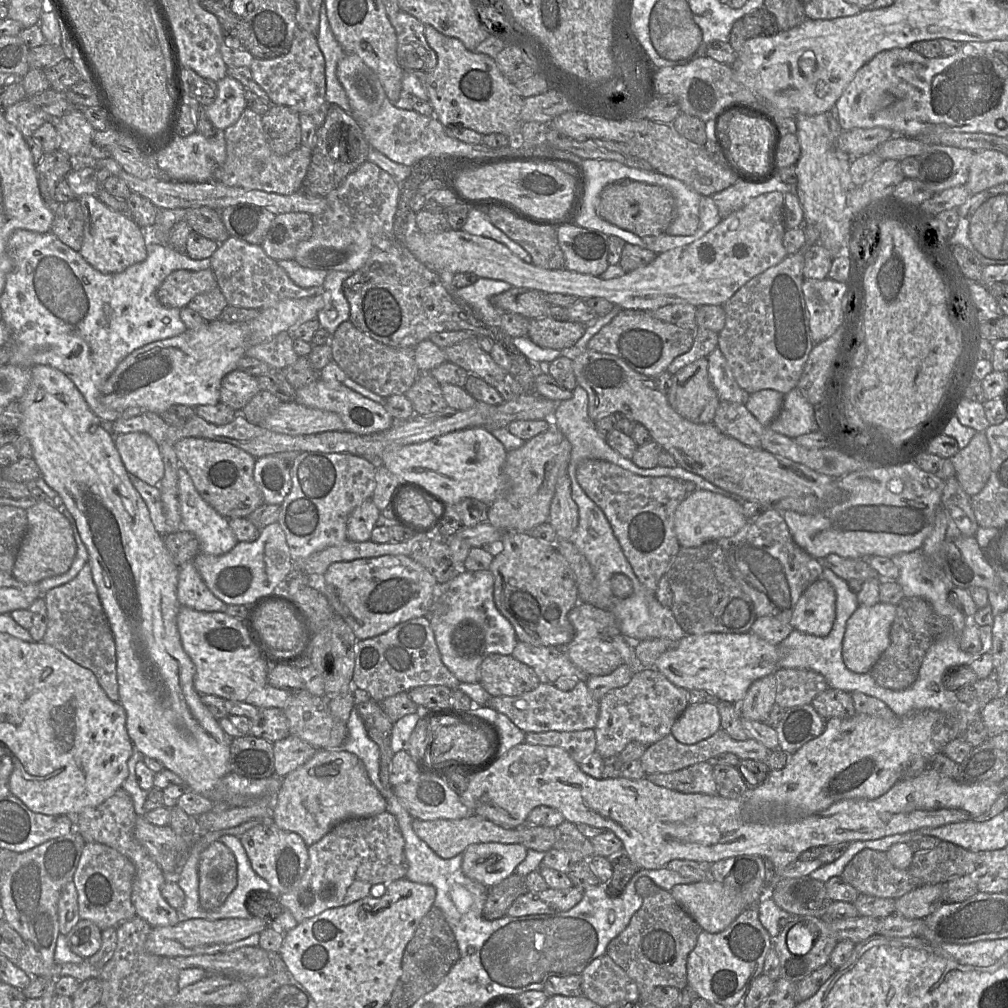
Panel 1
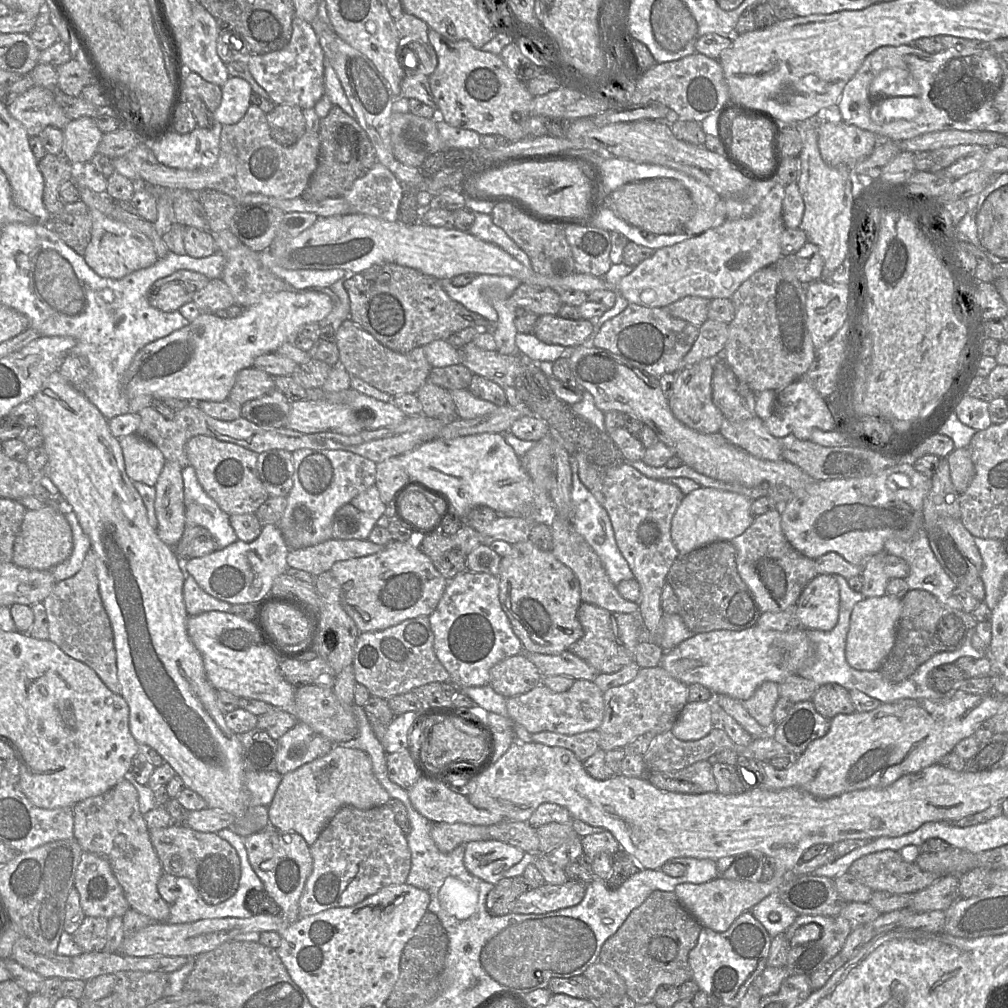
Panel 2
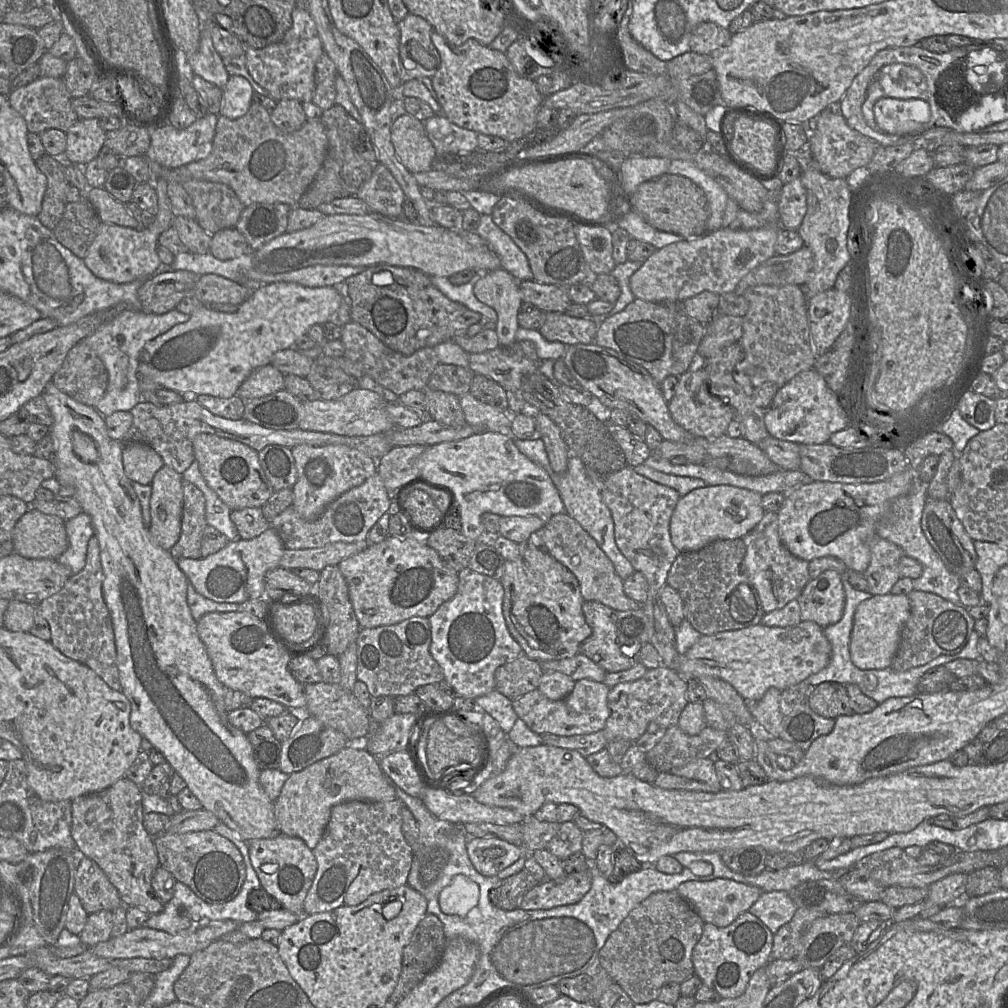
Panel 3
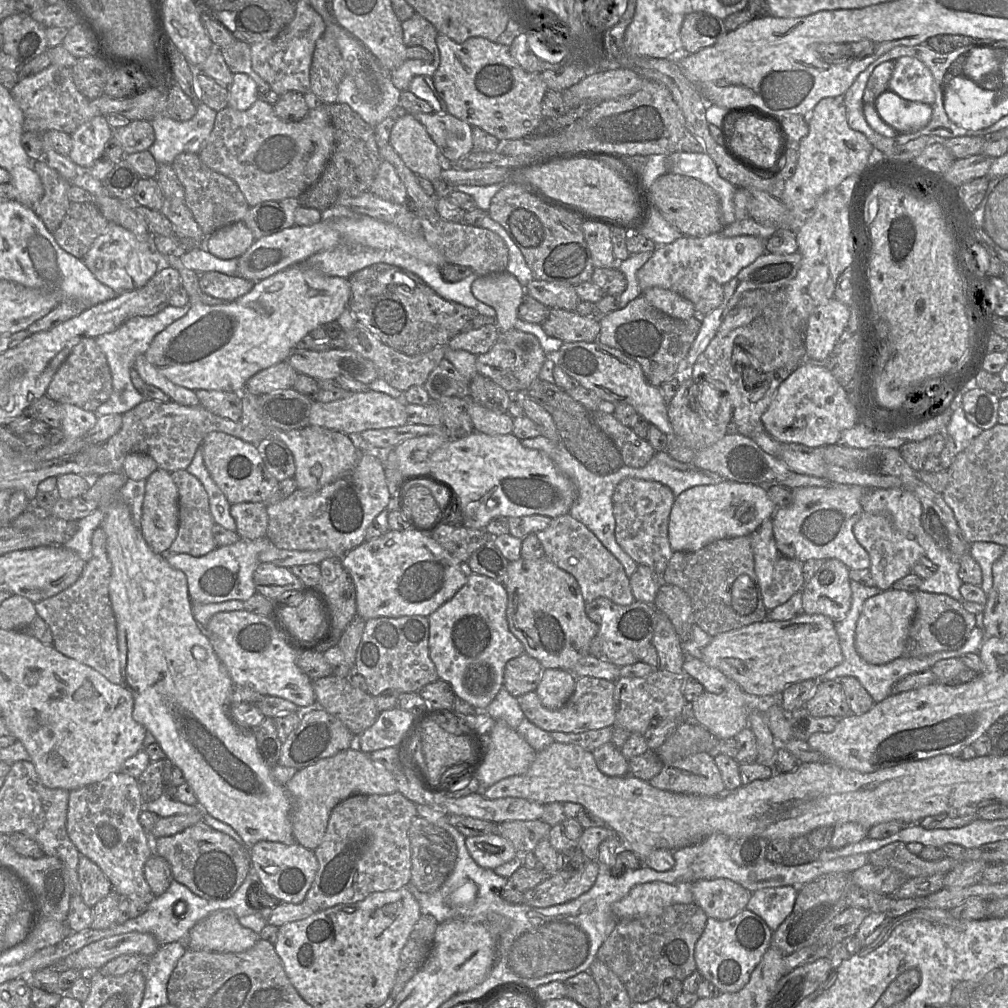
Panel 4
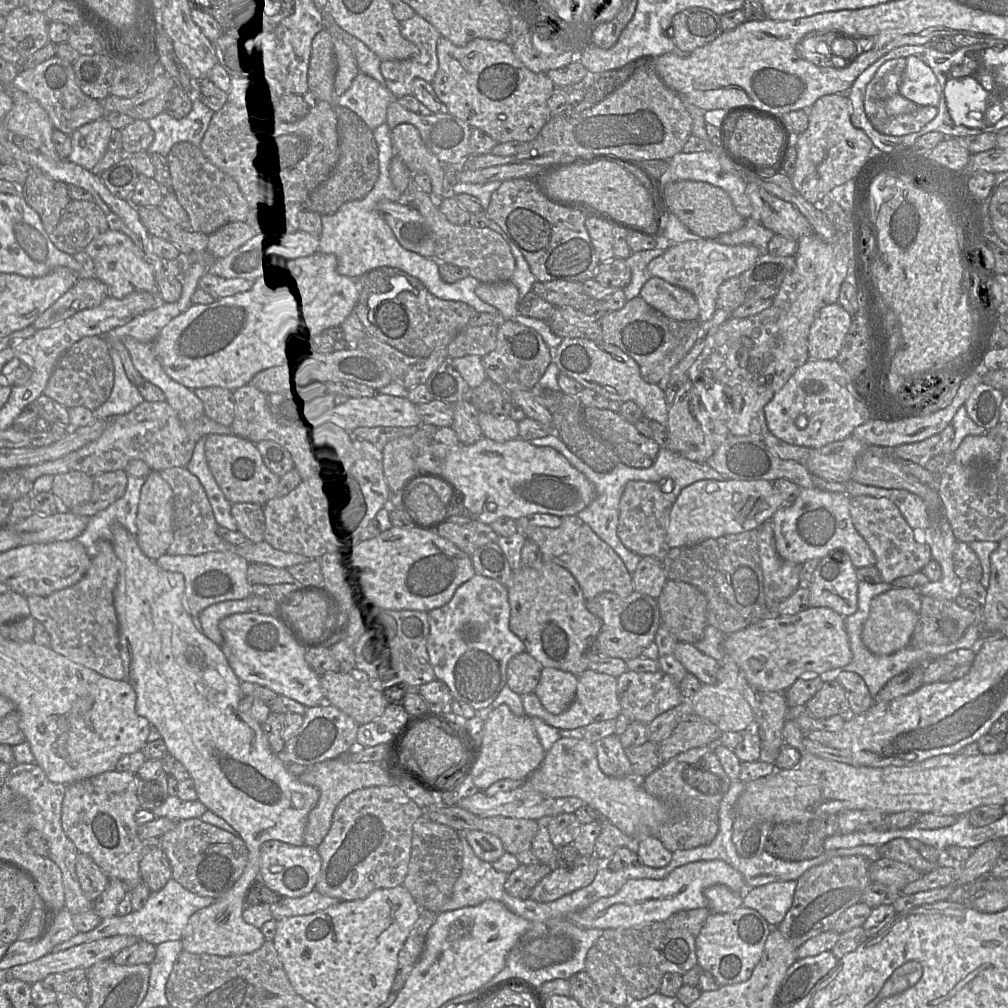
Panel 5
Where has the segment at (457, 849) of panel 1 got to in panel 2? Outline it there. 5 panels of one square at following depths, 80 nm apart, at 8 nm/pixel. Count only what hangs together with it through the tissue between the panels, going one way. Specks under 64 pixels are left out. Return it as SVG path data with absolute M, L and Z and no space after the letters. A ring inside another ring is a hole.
M445 822L434 823L430 836L443 853L449 853L459 845L465 845L470 841L490 839L488 826Z

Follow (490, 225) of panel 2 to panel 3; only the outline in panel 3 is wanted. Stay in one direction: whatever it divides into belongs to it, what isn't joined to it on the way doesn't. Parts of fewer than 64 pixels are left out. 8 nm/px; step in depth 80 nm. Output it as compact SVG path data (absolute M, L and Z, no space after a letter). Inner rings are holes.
M481 215L475 230L500 259L501 268L518 281L533 280L526 255L493 221L491 215Z

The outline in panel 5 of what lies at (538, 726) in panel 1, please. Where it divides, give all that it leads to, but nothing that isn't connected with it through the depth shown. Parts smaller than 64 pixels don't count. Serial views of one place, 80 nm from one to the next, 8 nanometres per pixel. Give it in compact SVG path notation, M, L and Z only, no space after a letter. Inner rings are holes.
M590 669L585 670L578 676L575 698L561 714L554 715L548 712L534 692L524 694L522 703L525 715L528 717L538 717L550 726L565 730L579 728L603 720L616 719L621 714L621 706L617 694L617 678Z

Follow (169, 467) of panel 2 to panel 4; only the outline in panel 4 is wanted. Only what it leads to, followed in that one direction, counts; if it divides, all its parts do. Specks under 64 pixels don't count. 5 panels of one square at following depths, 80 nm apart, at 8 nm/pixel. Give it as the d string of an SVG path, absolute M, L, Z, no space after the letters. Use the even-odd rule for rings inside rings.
M158 468L146 480L141 533L156 554L166 553L178 534L179 493L171 473Z

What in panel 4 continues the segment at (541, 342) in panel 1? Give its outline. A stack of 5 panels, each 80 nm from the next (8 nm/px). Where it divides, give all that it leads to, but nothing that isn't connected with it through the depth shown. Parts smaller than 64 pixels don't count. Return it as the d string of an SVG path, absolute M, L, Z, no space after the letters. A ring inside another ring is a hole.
M550 309L548 317L541 324L545 333L565 342L594 342L600 333L599 318L579 315L573 310Z

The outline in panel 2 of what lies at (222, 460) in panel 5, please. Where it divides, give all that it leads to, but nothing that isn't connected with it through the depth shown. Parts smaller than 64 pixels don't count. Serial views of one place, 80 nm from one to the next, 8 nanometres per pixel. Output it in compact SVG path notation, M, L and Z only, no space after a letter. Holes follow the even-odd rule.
M196 435L190 438L185 445L185 452L205 492L228 515L254 514L270 497L259 478L258 454L255 452L238 444L220 441L207 435Z

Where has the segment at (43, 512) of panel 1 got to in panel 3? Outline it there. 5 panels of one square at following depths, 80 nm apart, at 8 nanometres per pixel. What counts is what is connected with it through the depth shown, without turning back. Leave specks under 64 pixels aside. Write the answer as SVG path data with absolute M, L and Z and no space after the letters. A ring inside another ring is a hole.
M30 508L12 532L14 552L29 559L58 559L68 548L66 522Z

